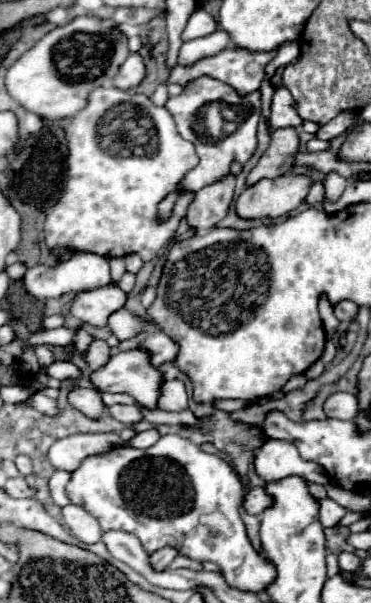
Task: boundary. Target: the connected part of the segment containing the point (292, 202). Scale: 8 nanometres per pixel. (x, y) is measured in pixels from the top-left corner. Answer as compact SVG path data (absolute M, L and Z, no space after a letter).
M282 175L276 179L262 179L246 187L236 199L236 211L244 219L262 219L262 217L280 217L296 209L308 195L312 179L308 175Z

